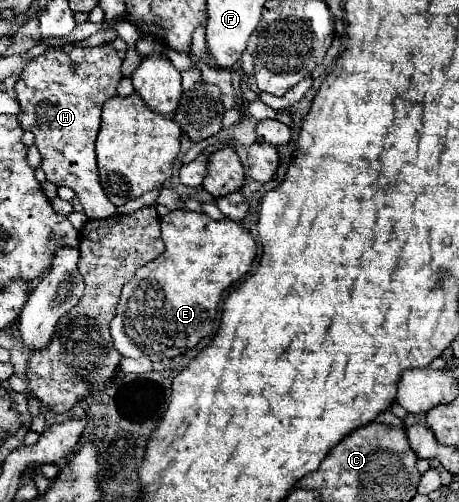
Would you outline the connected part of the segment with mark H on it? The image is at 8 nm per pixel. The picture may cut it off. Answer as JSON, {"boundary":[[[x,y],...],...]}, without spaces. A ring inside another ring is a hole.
{"boundary":[[[100,45],[100,47],[74,47],[70,53],[64,53],[62,49],[46,51],[38,59],[32,59],[24,71],[20,73],[20,79],[16,83],[16,97],[20,103],[18,121],[22,129],[34,133],[34,145],[38,147],[42,155],[42,171],[46,173],[46,179],[54,183],[56,187],[70,187],[76,197],[80,199],[84,213],[88,219],[108,219],[116,215],[116,207],[108,201],[106,193],[100,187],[98,181],[98,169],[96,169],[96,153],[94,153],[94,141],[100,129],[100,113],[106,99],[116,95],[116,87],[122,79],[120,73],[122,59],[116,55],[114,49]],[[78,65],[74,71],[72,67]]]}

